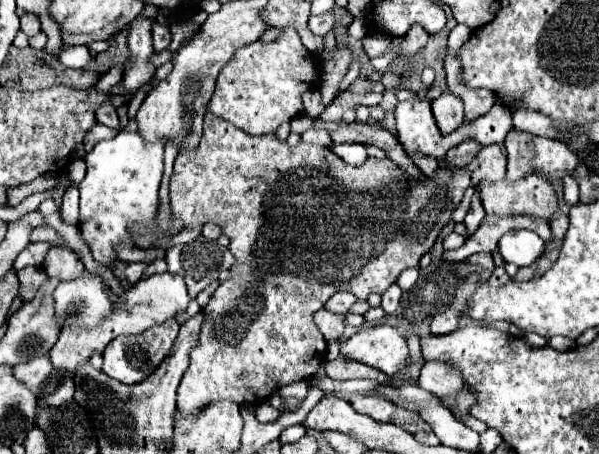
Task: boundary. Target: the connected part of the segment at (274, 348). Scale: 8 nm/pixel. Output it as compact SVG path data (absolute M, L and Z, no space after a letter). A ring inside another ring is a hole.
M212 113L204 115L204 133L200 139L200 147L196 149L196 153L190 155L178 155L176 163L174 163L174 173L170 179L170 199L172 199L172 213L174 217L184 225L184 229L194 229L195 227L203 227L206 223L216 223L222 233L230 239L230 251L236 257L236 263L232 267L232 279L224 281L214 295L210 297L210 303L204 307L206 311L206 323L202 325L200 331L200 341L198 347L192 351L192 359L190 359L190 367L186 369L180 387L178 387L178 411L186 417L186 419L196 419L198 413L208 407L210 403L228 399L236 405L258 405L268 401L274 395L274 389L280 389L284 385L290 385L294 381L302 381L302 379L310 379L314 377L314 373L318 371L318 367L324 363L324 337L320 333L320 329L316 327L316 323L312 321L312 315L324 307L324 303L336 293L336 291L352 291L358 299L368 299L370 293L378 293L382 295L390 283L394 283L398 279L398 275L408 269L408 267L418 267L418 261L424 253L428 253L438 237L438 233L442 231L442 227L446 225L446 221L450 221L454 207L458 207L458 203L462 201L462 195L466 191L466 187L474 187L476 183L480 183L482 179L488 181L502 181L506 175L506 147L504 143L494 143L494 145L486 145L480 149L480 153L474 157L472 163L468 163L468 167L464 169L456 169L450 167L444 159L438 161L438 171L436 177L426 177L424 185L414 183L414 179L406 179L406 173L400 167L394 167L394 163L390 163L388 157L384 159L376 159L376 157L368 157L360 167L352 167L348 165L344 159L340 159L336 153L332 153L332 149L328 147L320 147L320 145L310 145L310 143L298 143L294 149L288 147L286 141L278 141L276 135L260 135L260 137L252 137L246 135L244 131L238 131L238 127L234 127L232 123L214 117Z

